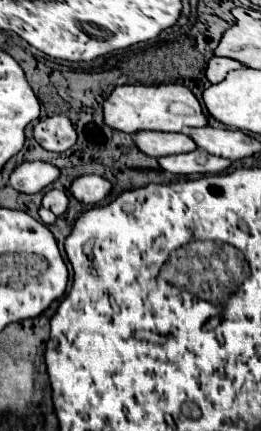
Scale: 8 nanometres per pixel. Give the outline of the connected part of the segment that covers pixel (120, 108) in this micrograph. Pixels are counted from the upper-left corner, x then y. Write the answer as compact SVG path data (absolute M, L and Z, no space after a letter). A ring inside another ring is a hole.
M160 84L160 86L118 86L104 100L104 122L116 130L136 134L142 130L158 130L158 132L182 132L182 128L202 128L208 126L208 116L202 112L198 98L180 84ZM180 102L186 104L190 114L174 114L170 112L170 104Z

